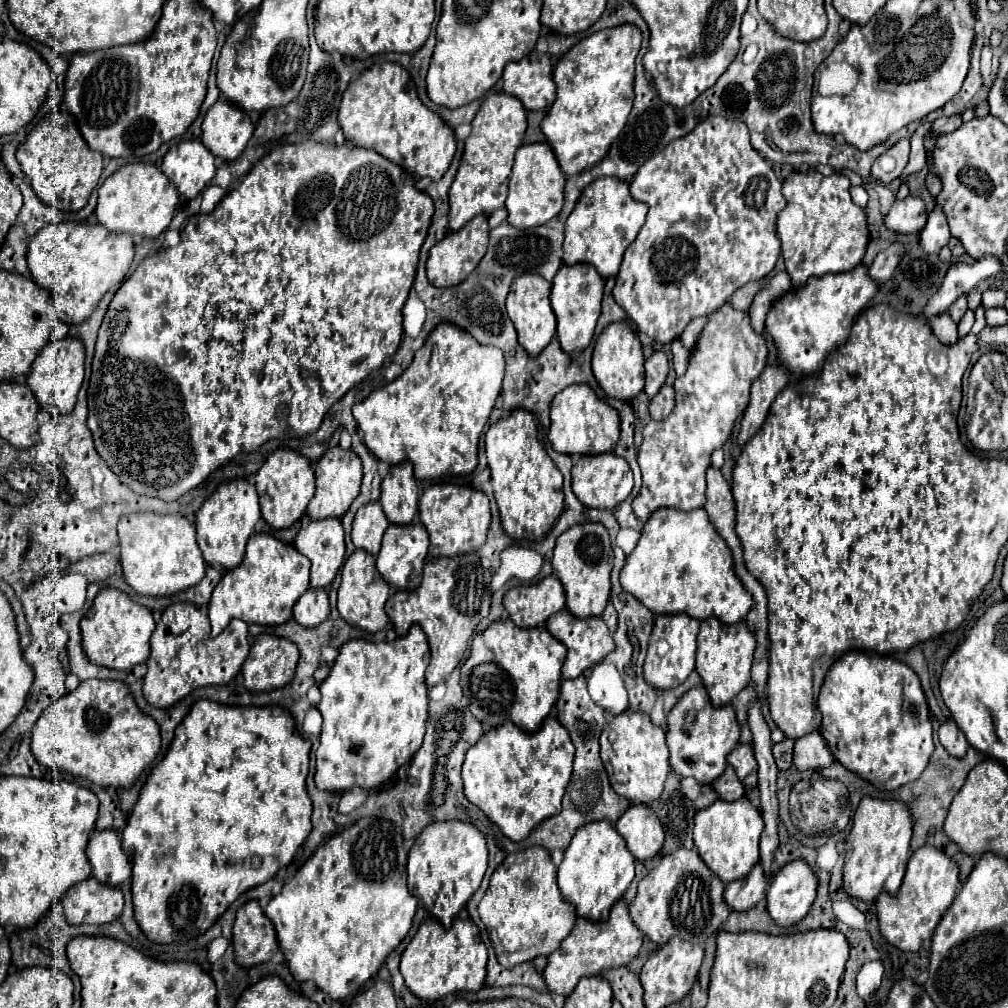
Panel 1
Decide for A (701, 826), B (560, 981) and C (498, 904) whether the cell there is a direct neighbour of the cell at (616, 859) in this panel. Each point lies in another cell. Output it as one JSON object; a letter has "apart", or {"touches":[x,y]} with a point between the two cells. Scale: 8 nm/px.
{"A":"apart","B":{"touches":[603,919]},"C":{"touches":[563,895]}}

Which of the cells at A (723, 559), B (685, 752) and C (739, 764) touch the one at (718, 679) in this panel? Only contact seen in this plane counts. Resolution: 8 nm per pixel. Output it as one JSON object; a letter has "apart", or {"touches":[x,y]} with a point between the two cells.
{"A":{"touches":[721,621]},"B":{"touches":[710,698]},"C":"apart"}

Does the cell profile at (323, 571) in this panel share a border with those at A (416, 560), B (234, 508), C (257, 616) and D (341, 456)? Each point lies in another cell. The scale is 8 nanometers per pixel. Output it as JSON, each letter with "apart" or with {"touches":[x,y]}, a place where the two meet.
{"A":"apart","B":"apart","C":{"touches":[308,561]},"D":{"touches":[326,518]}}

